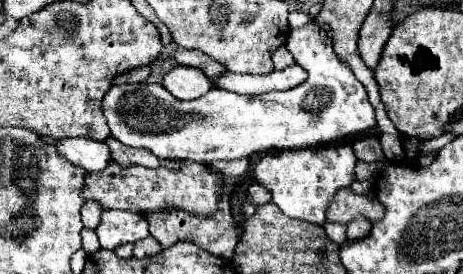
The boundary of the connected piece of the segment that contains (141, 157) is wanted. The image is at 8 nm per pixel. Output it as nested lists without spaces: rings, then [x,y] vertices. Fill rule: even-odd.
[[[108,136],[106,146],[112,152],[112,158],[120,164],[120,166],[130,166],[130,164],[140,164],[140,166],[148,166],[148,168],[156,168],[156,166],[170,166],[174,168],[174,160],[160,160],[154,154],[148,154],[148,150],[140,150],[140,148],[128,148],[122,146],[122,142],[116,142],[116,138]]]

